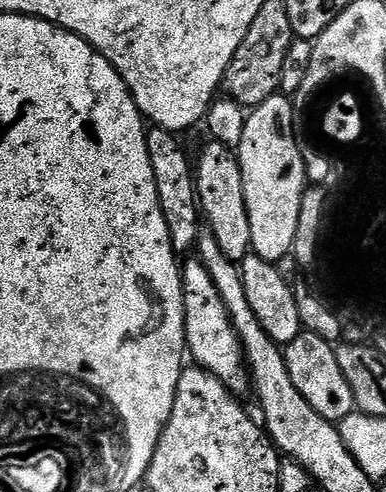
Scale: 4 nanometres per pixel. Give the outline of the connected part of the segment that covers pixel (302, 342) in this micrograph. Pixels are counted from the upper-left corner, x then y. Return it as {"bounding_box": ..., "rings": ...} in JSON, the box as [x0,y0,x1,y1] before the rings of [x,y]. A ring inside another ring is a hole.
{"bounding_box":[284,329,356,425],"rings":[[[303,329],[292,342],[285,344],[284,354],[288,365],[288,377],[292,377],[292,385],[300,389],[300,397],[304,397],[304,401],[308,401],[308,405],[312,405],[312,409],[316,409],[320,417],[337,425],[344,417],[355,414],[356,408],[352,397],[352,385],[348,385],[344,373],[340,373],[340,361],[336,361],[334,349],[335,344],[324,341],[324,337],[316,337],[316,333]]]}

